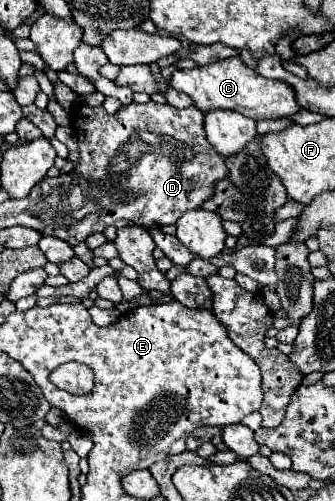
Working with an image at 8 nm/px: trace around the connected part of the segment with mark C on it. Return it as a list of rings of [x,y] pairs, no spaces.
[[[239,57],[213,61],[193,69],[177,69],[171,77],[171,87],[187,93],[193,99],[195,107],[203,113],[215,109],[231,109],[251,119],[279,119],[299,111],[293,87],[283,81],[273,81],[257,75],[251,67],[245,67]]]

